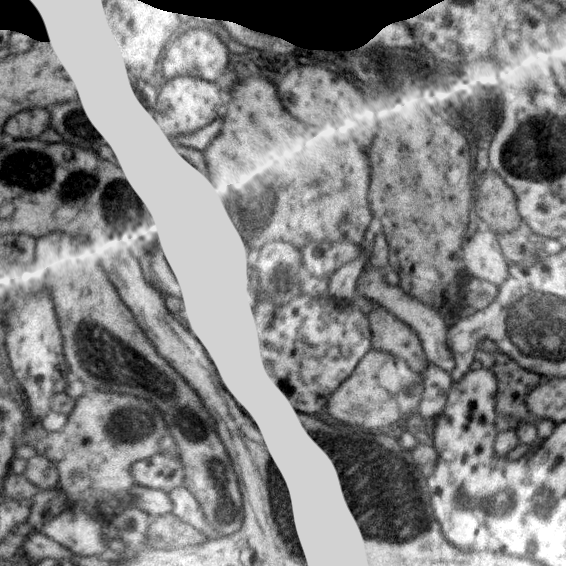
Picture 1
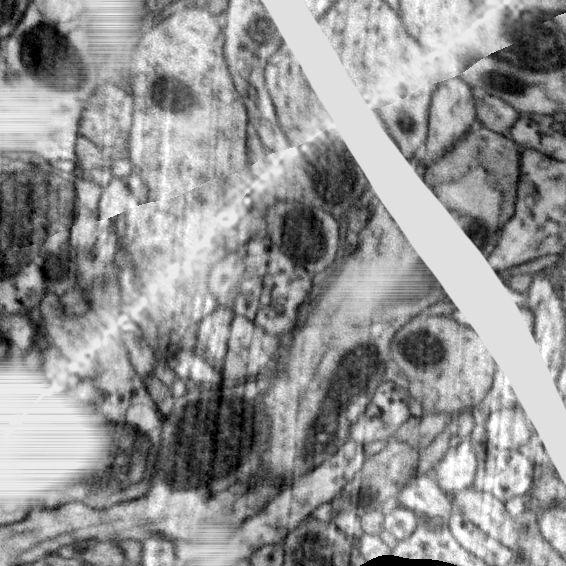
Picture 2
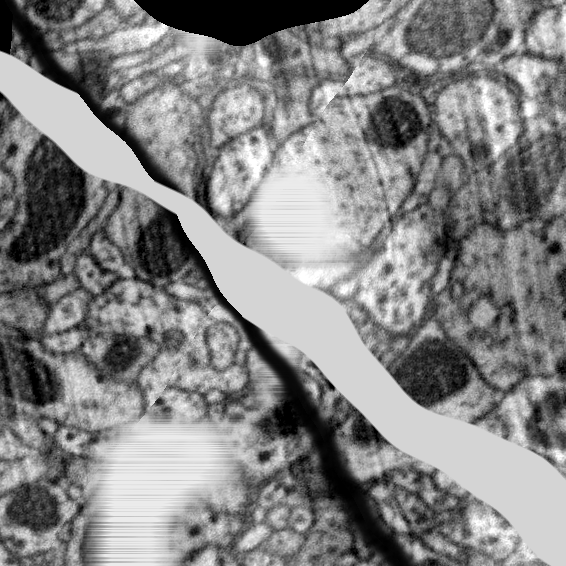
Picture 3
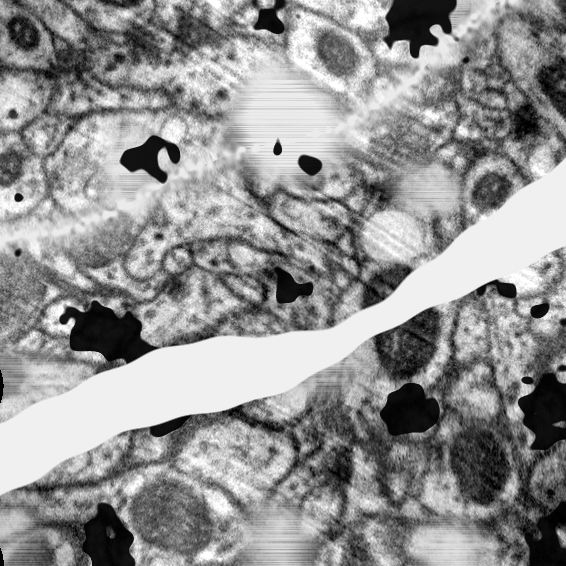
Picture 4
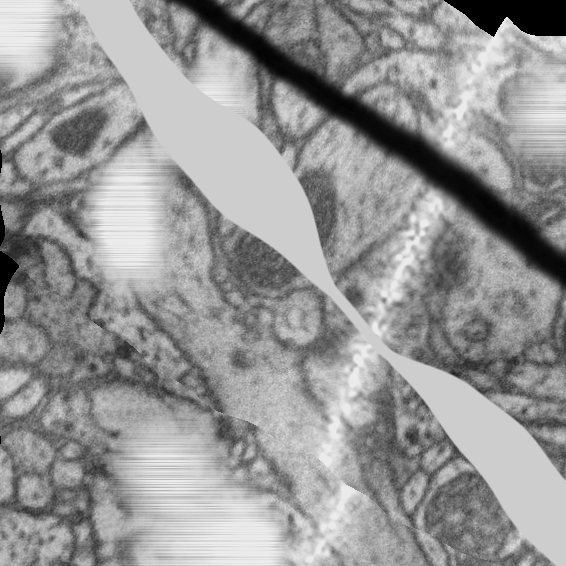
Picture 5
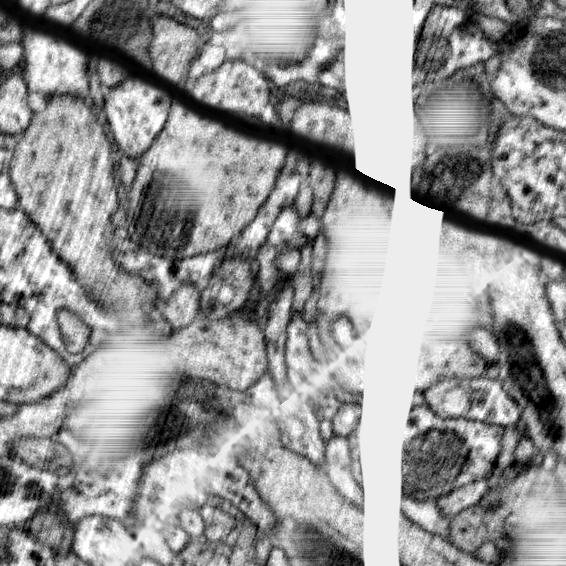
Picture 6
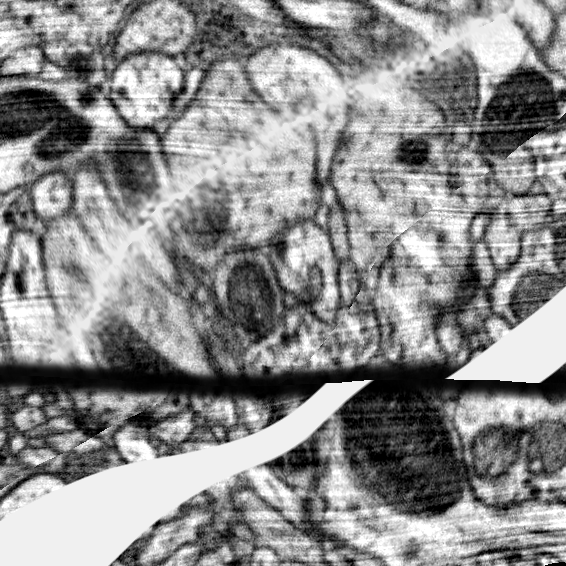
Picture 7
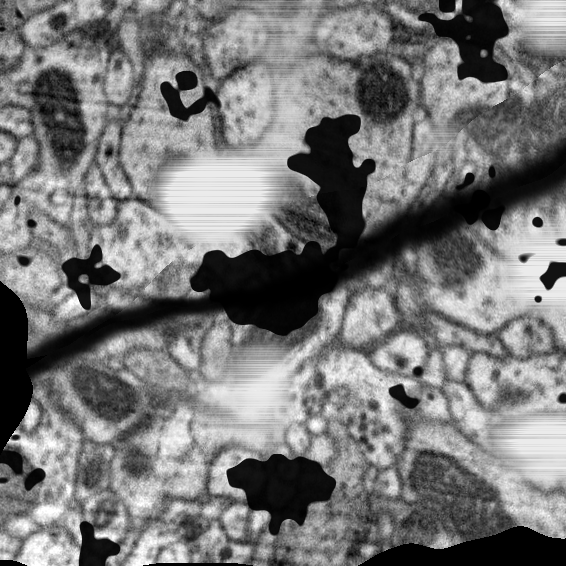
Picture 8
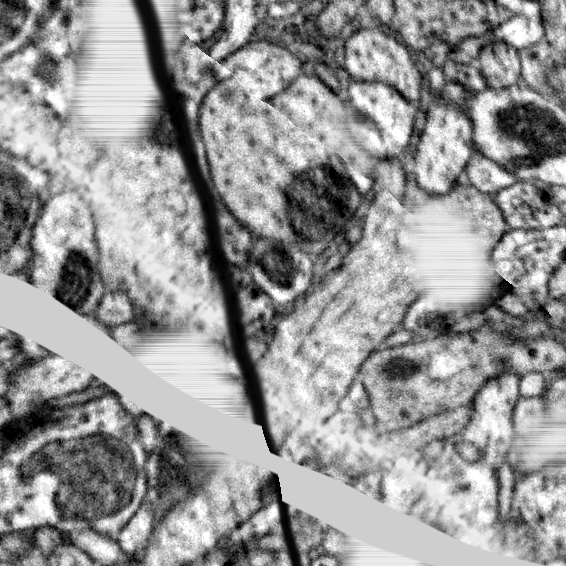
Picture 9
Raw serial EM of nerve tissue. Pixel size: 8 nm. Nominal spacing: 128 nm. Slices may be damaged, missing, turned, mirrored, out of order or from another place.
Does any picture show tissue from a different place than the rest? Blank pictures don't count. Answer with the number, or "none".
4

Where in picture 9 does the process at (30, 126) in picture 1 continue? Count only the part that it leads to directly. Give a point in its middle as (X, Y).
(499, 66)

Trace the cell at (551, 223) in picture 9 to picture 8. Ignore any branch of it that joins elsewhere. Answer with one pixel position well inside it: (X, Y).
(108, 157)

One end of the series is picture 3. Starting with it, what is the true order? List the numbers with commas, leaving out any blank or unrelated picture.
3, 8, 6, 5, 9, 2, 7, 1

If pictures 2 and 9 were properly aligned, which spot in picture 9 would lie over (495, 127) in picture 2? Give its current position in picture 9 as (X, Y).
(479, 200)

